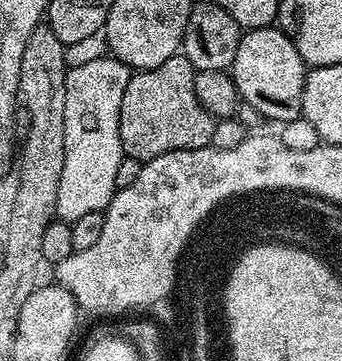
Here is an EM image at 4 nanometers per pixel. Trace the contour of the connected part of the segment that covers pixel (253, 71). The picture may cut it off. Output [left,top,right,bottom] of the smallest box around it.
[229,25,308,125]

